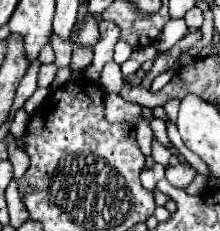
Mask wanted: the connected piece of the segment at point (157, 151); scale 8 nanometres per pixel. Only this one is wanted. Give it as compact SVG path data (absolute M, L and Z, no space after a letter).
M156 138L152 140L152 158L154 158L154 162L158 162L158 164L167 167L171 156L172 152L166 150L166 148L156 140Z

